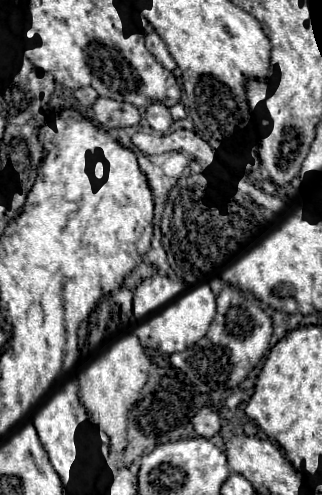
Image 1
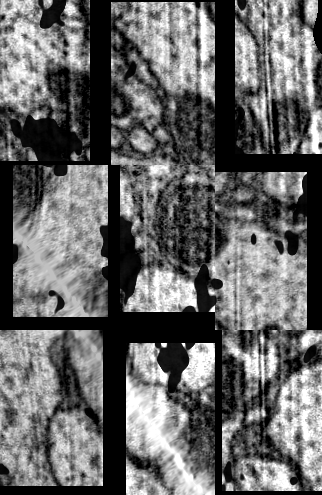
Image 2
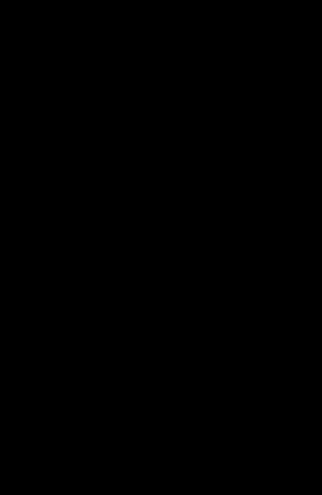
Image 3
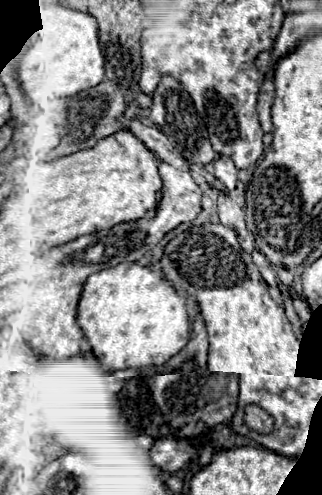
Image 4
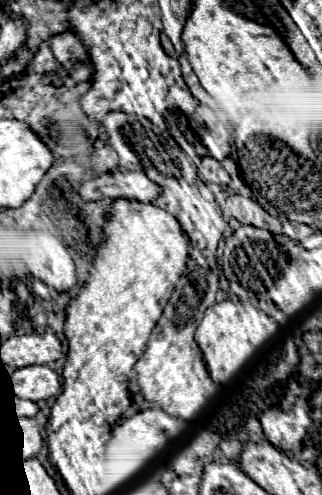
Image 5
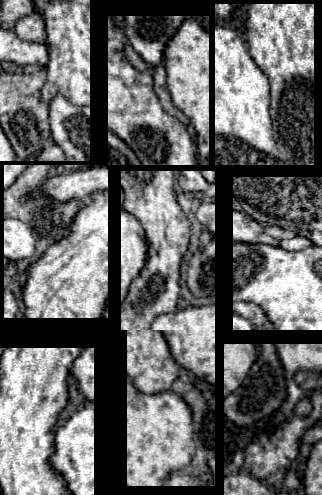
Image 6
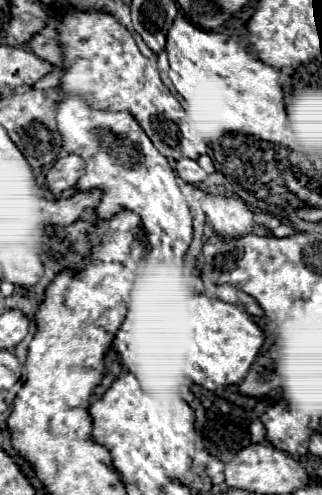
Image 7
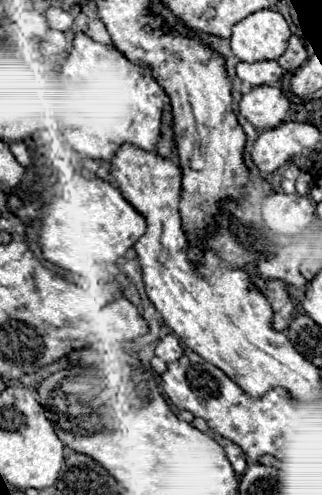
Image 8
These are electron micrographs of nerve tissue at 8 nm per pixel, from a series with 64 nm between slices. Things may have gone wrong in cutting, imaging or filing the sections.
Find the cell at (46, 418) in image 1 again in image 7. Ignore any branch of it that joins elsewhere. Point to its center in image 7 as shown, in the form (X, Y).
(152, 435)

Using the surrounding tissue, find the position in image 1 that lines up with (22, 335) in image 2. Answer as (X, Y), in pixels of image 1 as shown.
(51, 302)

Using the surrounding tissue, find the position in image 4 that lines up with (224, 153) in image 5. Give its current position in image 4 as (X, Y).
(244, 169)

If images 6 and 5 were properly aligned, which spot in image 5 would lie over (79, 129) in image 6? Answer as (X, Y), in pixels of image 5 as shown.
(133, 134)

